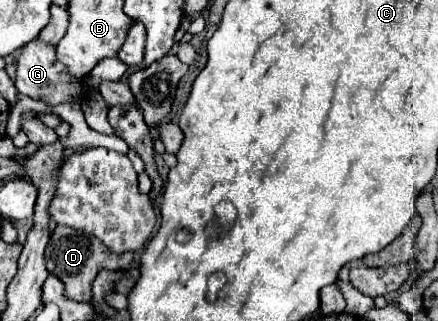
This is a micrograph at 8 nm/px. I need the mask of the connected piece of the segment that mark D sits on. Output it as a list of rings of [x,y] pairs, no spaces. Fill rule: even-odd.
[[[57,225],[53,229],[47,251],[45,251],[47,271],[51,275],[57,275],[65,283],[67,299],[73,299],[73,301],[79,301],[79,303],[89,303],[91,301],[91,283],[95,281],[95,277],[101,269],[115,269],[115,271],[127,269],[131,261],[133,261],[133,253],[115,255],[99,239],[95,239],[95,237],[83,233],[83,231],[63,227],[63,225]]]

